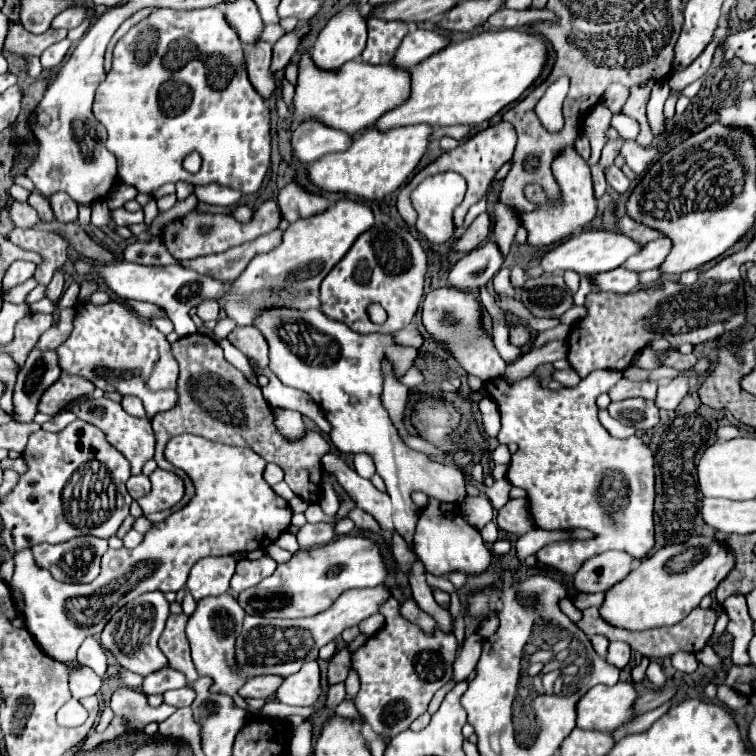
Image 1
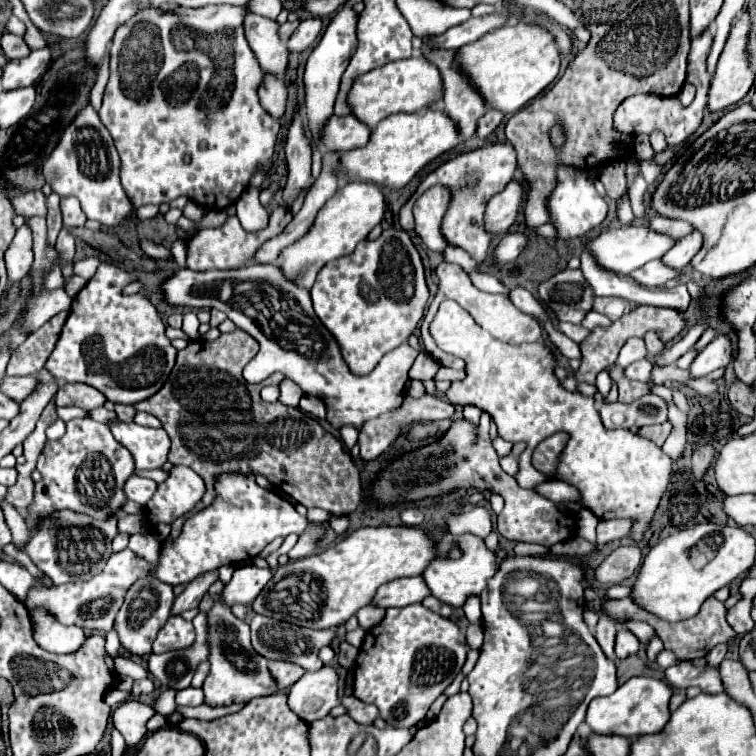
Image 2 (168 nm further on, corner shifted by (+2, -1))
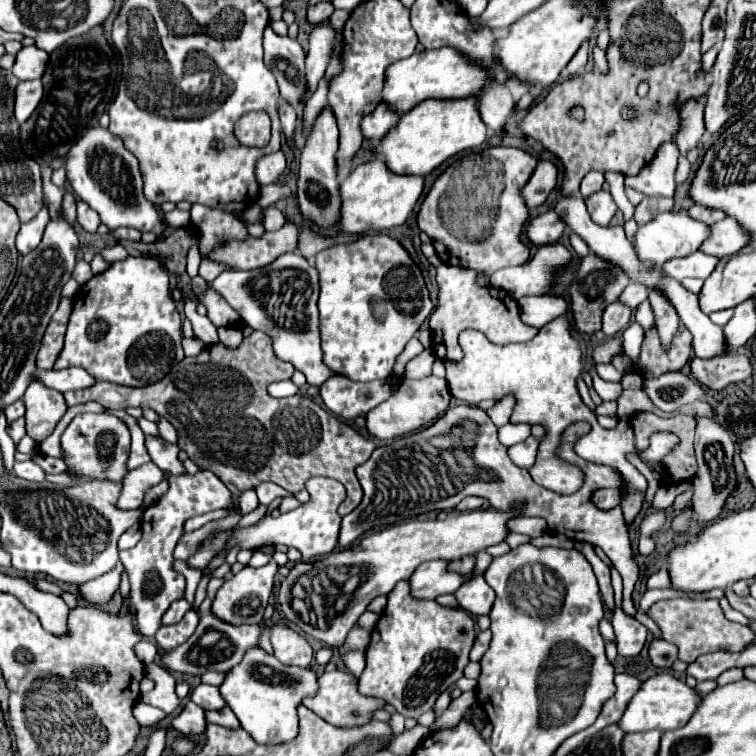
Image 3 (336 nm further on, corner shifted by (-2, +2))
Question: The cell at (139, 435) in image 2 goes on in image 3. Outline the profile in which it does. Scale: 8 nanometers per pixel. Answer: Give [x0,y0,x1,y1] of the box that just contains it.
[146,435,184,475]

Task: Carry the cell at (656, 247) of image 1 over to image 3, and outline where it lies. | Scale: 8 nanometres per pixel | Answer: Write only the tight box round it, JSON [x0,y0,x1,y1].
[700,217,750,257]

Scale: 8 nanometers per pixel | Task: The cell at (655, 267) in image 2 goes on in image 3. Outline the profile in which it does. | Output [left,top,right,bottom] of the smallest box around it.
[662,253,718,281]

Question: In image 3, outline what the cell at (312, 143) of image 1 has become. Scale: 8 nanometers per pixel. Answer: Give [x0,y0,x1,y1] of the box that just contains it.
[360,105,400,141]

